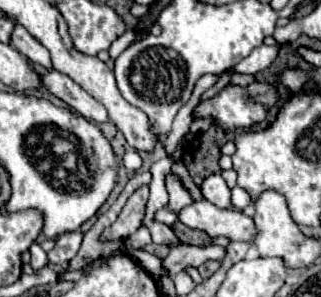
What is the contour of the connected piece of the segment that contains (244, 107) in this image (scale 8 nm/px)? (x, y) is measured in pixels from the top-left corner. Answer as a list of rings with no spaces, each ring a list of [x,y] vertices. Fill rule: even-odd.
[[[225,87],[213,99],[197,105],[193,117],[215,117],[225,131],[229,129],[249,129],[253,123],[265,119],[265,107],[251,103],[245,97],[243,87]]]

